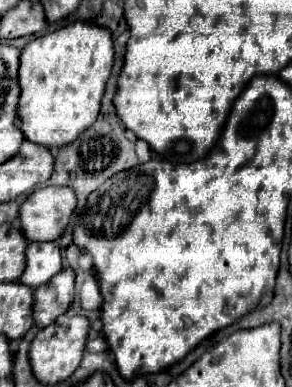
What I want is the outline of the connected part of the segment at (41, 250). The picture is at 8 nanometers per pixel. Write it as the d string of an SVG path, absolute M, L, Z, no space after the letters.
M29 242L25 250L25 270L19 282L35 290L47 284L57 272L61 272L59 244L57 242Z

